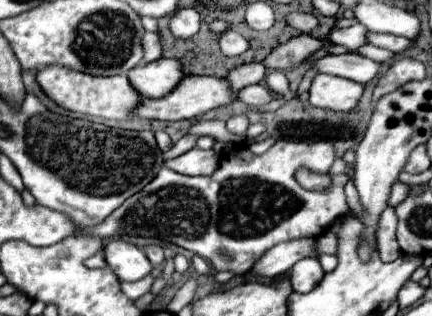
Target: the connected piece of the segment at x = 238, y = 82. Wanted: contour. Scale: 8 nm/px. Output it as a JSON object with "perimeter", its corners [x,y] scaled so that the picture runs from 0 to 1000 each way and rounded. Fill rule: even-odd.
{"perimeter":[[[581,196],[581,203],[558,203],[549,215],[535,222],[535,234],[525,241],[530,272],[539,278],[539,291],[553,291],[558,278],[576,272],[576,266],[600,266],[613,253],[618,215],[600,196]]]}

